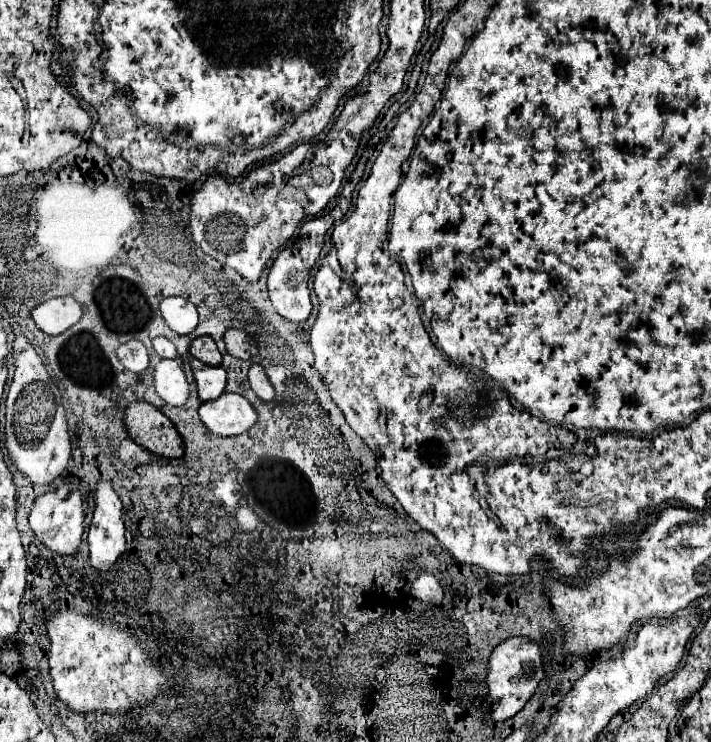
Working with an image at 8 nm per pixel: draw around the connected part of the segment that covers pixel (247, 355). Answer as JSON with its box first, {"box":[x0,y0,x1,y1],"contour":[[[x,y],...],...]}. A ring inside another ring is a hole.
{"box":[224,329,258,359],"contour":[[[228,329],[224,335],[224,343],[226,343],[226,351],[238,359],[252,359],[258,353],[252,335],[248,335],[242,329]]]}

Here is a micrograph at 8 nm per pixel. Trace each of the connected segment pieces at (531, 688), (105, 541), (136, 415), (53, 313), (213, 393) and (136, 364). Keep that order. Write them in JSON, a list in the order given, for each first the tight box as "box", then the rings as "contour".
[{"box":[488,637,544,721],"contour":[[[508,637],[504,639],[490,655],[490,669],[488,669],[488,693],[494,701],[488,719],[492,721],[506,721],[514,717],[526,701],[534,695],[538,683],[544,679],[544,665],[540,645],[528,637]]]},{"box":[88,479,126,571],"contour":[[[98,479],[94,501],[96,509],[88,533],[90,563],[92,567],[106,571],[124,553],[126,545],[122,501],[108,479]]]},{"box":[126,401,184,457],"contour":[[[146,401],[130,403],[126,409],[126,427],[132,439],[144,449],[162,457],[182,457],[184,443],[172,421]]]},{"box":[32,295,84,335],"contour":[[[66,295],[66,297],[56,297],[56,299],[50,299],[50,301],[34,307],[32,319],[44,333],[60,335],[66,329],[70,329],[72,325],[76,325],[80,321],[82,313],[84,313],[82,305],[76,303],[76,299],[72,299],[70,295]]]},{"box":[190,359,226,401],"contour":[[[192,359],[190,367],[194,371],[200,401],[210,401],[210,399],[216,399],[224,393],[224,389],[226,389],[226,371],[222,367],[212,367],[212,365],[206,365],[198,359]]]},{"box":[118,341,150,373],"contour":[[[128,341],[124,345],[118,347],[118,359],[122,361],[122,365],[128,369],[128,371],[134,371],[134,373],[144,373],[148,369],[148,363],[150,363],[150,357],[148,357],[148,351],[146,347],[140,343],[140,341]]]}]

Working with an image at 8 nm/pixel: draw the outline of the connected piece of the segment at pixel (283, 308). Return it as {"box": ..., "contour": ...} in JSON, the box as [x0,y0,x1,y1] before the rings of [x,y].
{"box":[268,154,370,323],"contour":[[[370,154],[362,157],[364,163],[358,164],[354,177],[350,179],[350,185],[346,185],[344,191],[340,193],[340,197],[338,197],[338,205],[336,205],[330,213],[318,217],[316,221],[308,221],[308,223],[304,223],[302,229],[300,229],[300,239],[298,239],[298,243],[294,243],[292,249],[284,249],[284,251],[280,251],[280,255],[278,255],[276,261],[272,263],[272,269],[270,269],[270,273],[268,273],[268,293],[270,293],[270,301],[272,301],[272,305],[276,307],[276,311],[278,311],[284,319],[294,321],[294,323],[302,323],[302,321],[308,319],[308,315],[310,315],[310,311],[312,311],[310,291],[308,291],[310,269],[312,269],[312,265],[316,263],[316,259],[318,259],[318,255],[320,255],[320,251],[322,251],[326,231],[328,231],[338,219],[342,219],[342,217],[348,213],[348,209],[350,209],[350,195],[352,195],[352,189],[354,189],[354,185],[356,185],[356,180],[358,182],[360,181],[362,177],[361,173],[369,155]]]}

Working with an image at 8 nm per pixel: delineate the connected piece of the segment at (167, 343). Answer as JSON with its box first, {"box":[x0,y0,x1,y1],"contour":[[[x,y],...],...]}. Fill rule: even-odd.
{"box":[154,337,178,359],"contour":[[[156,337],[156,339],[154,339],[154,349],[156,349],[156,353],[158,353],[162,359],[176,359],[176,357],[178,357],[174,343],[172,343],[170,339],[166,339],[166,337]]]}

